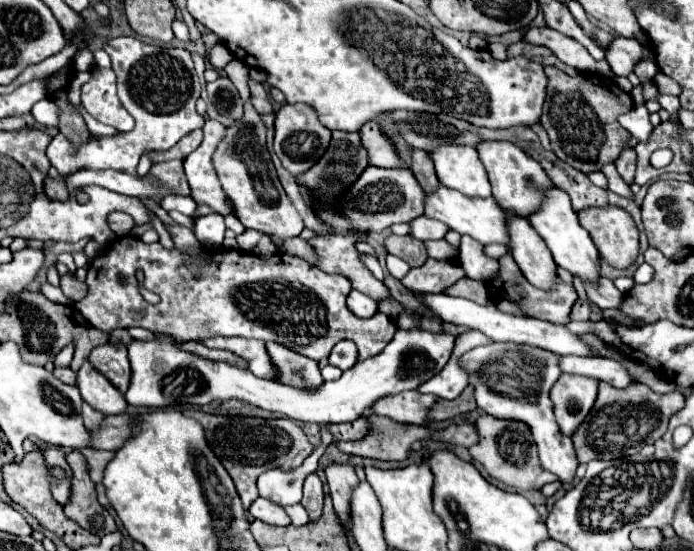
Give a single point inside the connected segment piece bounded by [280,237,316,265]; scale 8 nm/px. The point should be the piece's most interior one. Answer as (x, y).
(296, 246)

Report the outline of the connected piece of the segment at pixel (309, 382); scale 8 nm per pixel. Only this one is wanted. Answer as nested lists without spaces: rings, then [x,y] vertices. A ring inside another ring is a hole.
[[[266,341],[266,353],[276,369],[276,381],[282,385],[292,385],[296,389],[316,389],[324,383],[318,361],[304,357],[276,341]]]

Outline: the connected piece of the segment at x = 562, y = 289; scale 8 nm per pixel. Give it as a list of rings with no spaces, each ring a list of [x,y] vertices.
[[[510,253],[500,257],[498,263],[500,263],[498,273],[492,279],[488,279],[488,289],[490,289],[492,301],[496,301],[496,303],[498,301],[510,301],[510,303],[518,305],[524,315],[534,317],[534,319],[544,319],[544,321],[552,321],[552,323],[560,323],[560,325],[566,325],[570,321],[572,305],[578,299],[578,293],[576,293],[574,285],[564,283],[560,277],[556,277],[552,289],[550,291],[542,291],[542,289],[534,287],[532,283],[528,283],[528,279],[520,273],[520,269],[518,269],[518,265],[516,265],[516,261],[512,259]]]

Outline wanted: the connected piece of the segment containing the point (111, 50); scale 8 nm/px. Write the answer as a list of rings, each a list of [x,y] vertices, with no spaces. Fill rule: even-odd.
[[[134,37],[110,39],[102,49],[112,59],[114,73],[118,77],[120,103],[136,119],[136,125],[132,131],[116,133],[112,137],[92,135],[80,147],[74,147],[62,133],[58,133],[48,147],[48,159],[64,175],[72,175],[80,169],[116,169],[144,179],[137,174],[139,159],[144,152],[168,150],[184,135],[204,125],[204,117],[196,113],[200,81],[186,49],[146,45]]]

